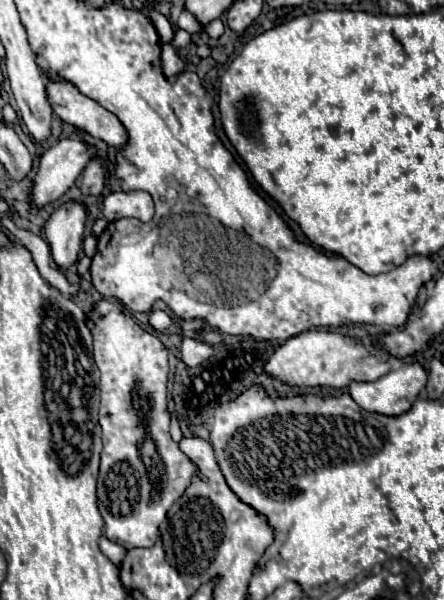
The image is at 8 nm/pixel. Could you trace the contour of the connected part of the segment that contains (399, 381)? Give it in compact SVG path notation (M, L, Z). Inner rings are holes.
M411 363L387 373L385 377L379 377L379 381L351 383L349 395L365 411L377 411L387 417L397 417L411 409L425 383L427 373L423 371L423 367Z

